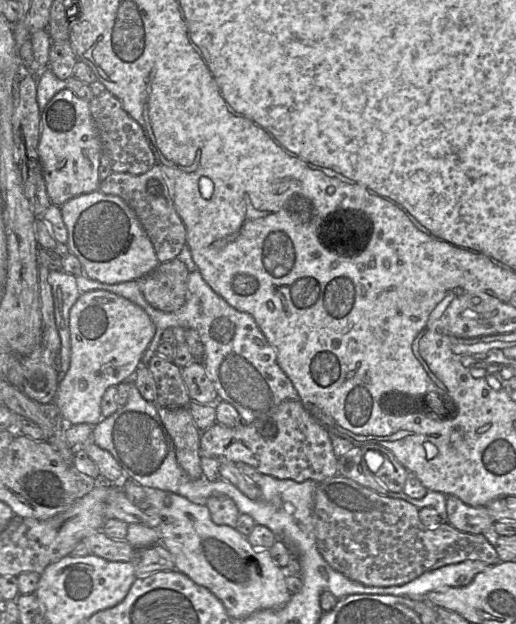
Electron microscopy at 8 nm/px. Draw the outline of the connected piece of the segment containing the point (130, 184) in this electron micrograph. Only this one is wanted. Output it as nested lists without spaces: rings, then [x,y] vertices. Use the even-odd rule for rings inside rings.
[[[157,163],[141,175],[112,172],[101,181],[98,190],[120,197],[133,209],[154,246],[159,262],[173,260],[180,254],[186,245],[186,227],[175,209],[168,180]]]

